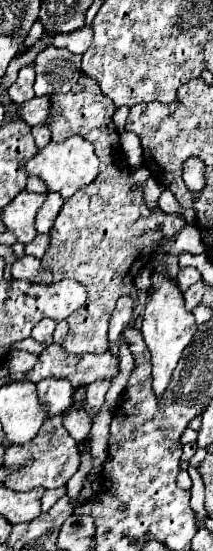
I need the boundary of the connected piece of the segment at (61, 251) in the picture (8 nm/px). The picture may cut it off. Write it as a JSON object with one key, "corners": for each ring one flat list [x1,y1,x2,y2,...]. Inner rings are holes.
{"corners":[[82,74,70,92,50,94,50,98,50,118,46,120,46,126,52,132,52,140,58,142,80,134,92,142,96,156,100,158,100,174,72,198,64,200,50,230,50,250,42,256,39,275,31,282,50,284,63,278,76,278,86,286,88,298,84,306,68,318,68,336,62,342,62,348,72,354,102,354,108,350,108,320,116,300,134,290,134,276,150,262,156,244,176,238,186,226,186,220,180,214,164,214,160,208,146,206,142,186,150,178,150,170,132,170,128,166,120,148,118,130,112,122,116,106,102,94,98,82],[132,188,136,190,132,192]]}

